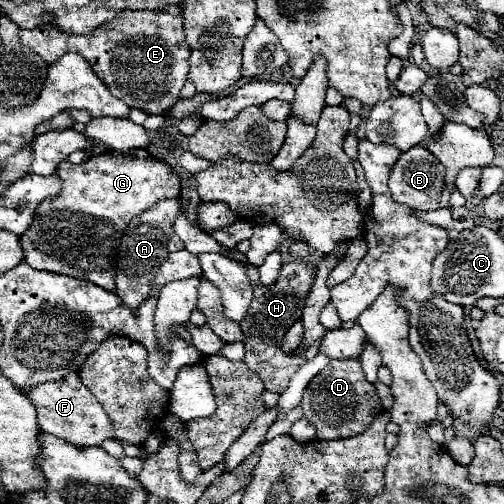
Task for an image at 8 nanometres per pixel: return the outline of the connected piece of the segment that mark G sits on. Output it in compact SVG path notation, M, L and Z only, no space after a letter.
M130 150L130 152L124 152L124 154L120 154L120 152L104 152L104 154L98 154L98 156L90 156L90 160L82 162L82 164L72 164L72 162L66 162L66 160L64 160L64 162L58 166L56 174L58 174L58 176L62 178L62 182L64 182L62 192L60 192L56 198L46 200L46 202L42 202L42 204L36 208L30 228L20 236L20 246L22 246L22 250L24 250L24 260L26 260L32 268L36 268L36 270L48 270L48 272L66 274L66 276L74 276L74 278L86 278L86 280L90 280L90 282L94 282L94 284L98 284L98 286L102 286L102 288L106 288L106 290L110 290L110 292L116 292L116 288L114 288L114 266L116 266L116 250L114 250L114 246L120 244L118 240L122 238L128 222L130 222L134 216L138 216L138 214L144 212L146 208L152 208L152 206L158 204L160 200L180 198L182 186L180 186L178 174L174 172L174 168L172 168L168 162L162 162L162 160L154 158L152 154L148 154L148 150Z

